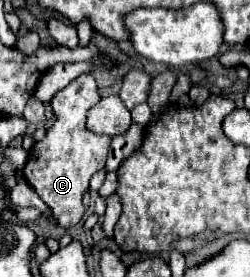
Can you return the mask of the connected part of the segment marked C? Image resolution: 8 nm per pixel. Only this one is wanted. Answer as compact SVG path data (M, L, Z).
M81 74L69 86L59 90L51 100L55 124L47 130L41 142L35 142L35 146L29 152L29 160L23 168L23 178L33 186L39 198L53 210L53 216L59 220L59 226L63 228L73 228L83 220L85 214L81 202L83 192L89 188L91 176L101 168L105 168L111 138L97 136L89 132L85 126L89 108L95 106L99 100L101 94L91 74Z

